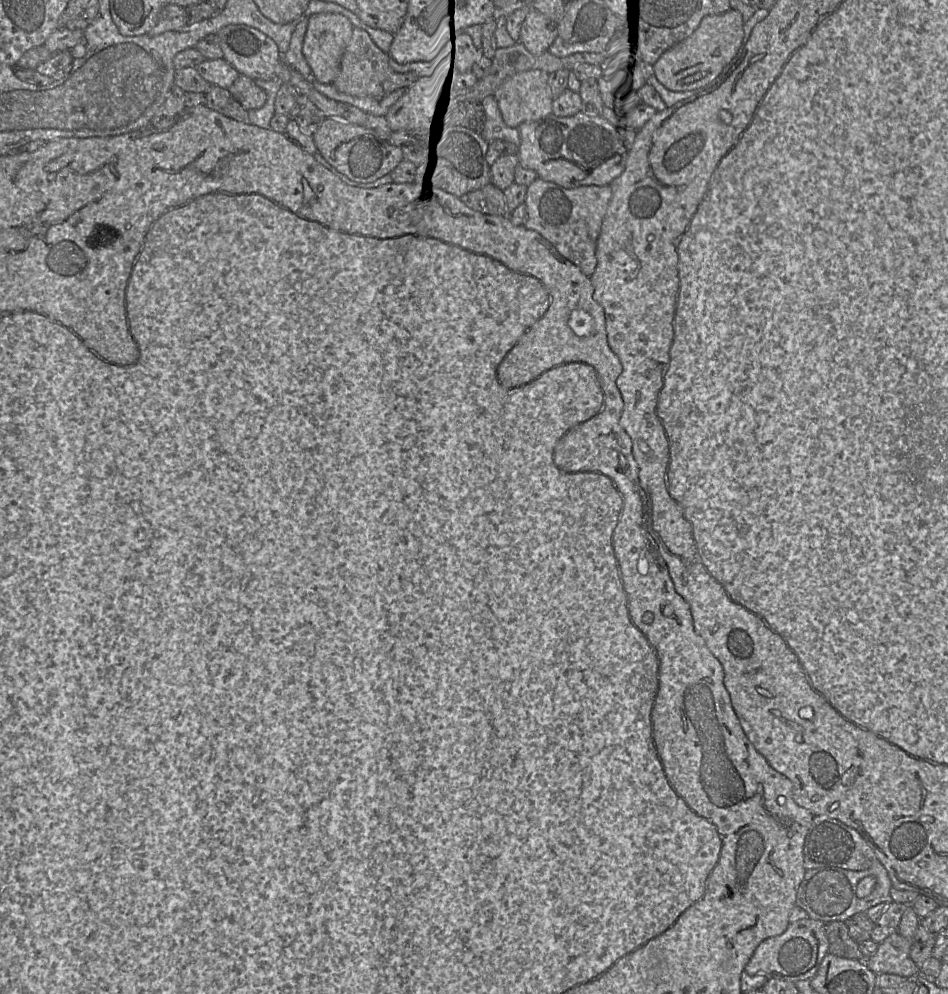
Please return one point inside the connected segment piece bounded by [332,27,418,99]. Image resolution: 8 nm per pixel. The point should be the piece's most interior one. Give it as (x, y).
(365, 71)

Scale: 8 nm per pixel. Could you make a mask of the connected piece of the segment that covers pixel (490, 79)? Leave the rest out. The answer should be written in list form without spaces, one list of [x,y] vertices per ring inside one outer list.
[[[516,42],[510,47],[497,49],[493,59],[491,60],[492,64],[488,74],[482,79],[478,79],[475,85],[461,96],[455,96],[450,98],[447,102],[440,104],[435,111],[435,118],[432,119],[432,121],[444,121],[450,114],[455,114],[472,103],[481,103],[484,98],[493,96],[498,87],[506,79],[517,73],[538,69],[550,74],[559,69],[572,69],[580,63],[601,65],[606,59],[605,52],[576,53],[564,58],[559,58],[546,51],[538,56],[534,56],[529,53],[521,43]]]

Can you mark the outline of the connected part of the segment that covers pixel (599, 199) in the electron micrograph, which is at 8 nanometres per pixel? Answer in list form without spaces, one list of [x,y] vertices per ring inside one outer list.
[[[538,178],[527,186],[524,227],[536,231],[567,260],[590,277],[596,267],[596,244],[603,218],[612,197],[610,185],[579,186],[573,189]]]

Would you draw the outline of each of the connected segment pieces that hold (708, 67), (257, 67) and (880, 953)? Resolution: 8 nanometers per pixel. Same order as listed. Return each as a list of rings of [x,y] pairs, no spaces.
[[[732,9],[704,17],[691,36],[659,58],[652,72],[655,79],[673,92],[695,92],[710,84],[739,57],[743,47],[743,25],[742,15]]]
[[[229,25],[216,34],[223,59],[240,75],[252,80],[271,80],[282,59],[276,43],[260,31],[245,25]]]
[[[899,932],[889,935],[879,943],[878,949],[865,959],[868,968],[875,974],[896,974],[916,978],[920,969],[910,957],[914,939],[906,938]]]

